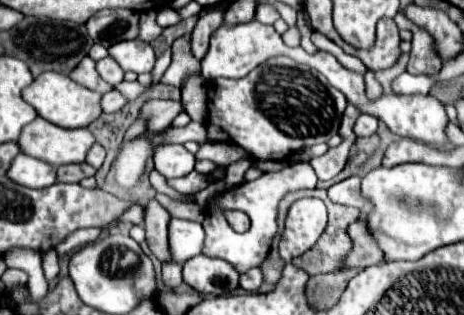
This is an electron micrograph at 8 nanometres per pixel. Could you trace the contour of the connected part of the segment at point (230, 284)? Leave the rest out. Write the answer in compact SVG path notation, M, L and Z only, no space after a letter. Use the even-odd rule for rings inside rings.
M207 255L183 265L183 281L201 295L231 295L239 289L239 273L233 265Z

